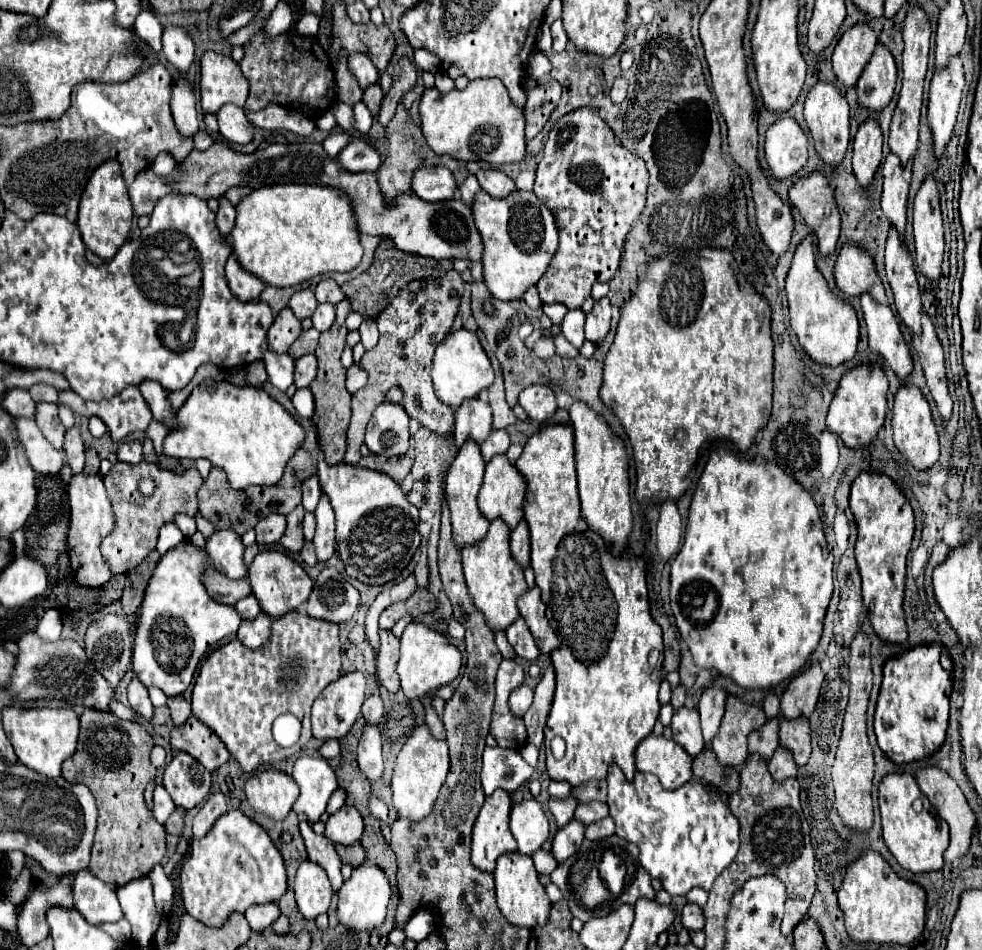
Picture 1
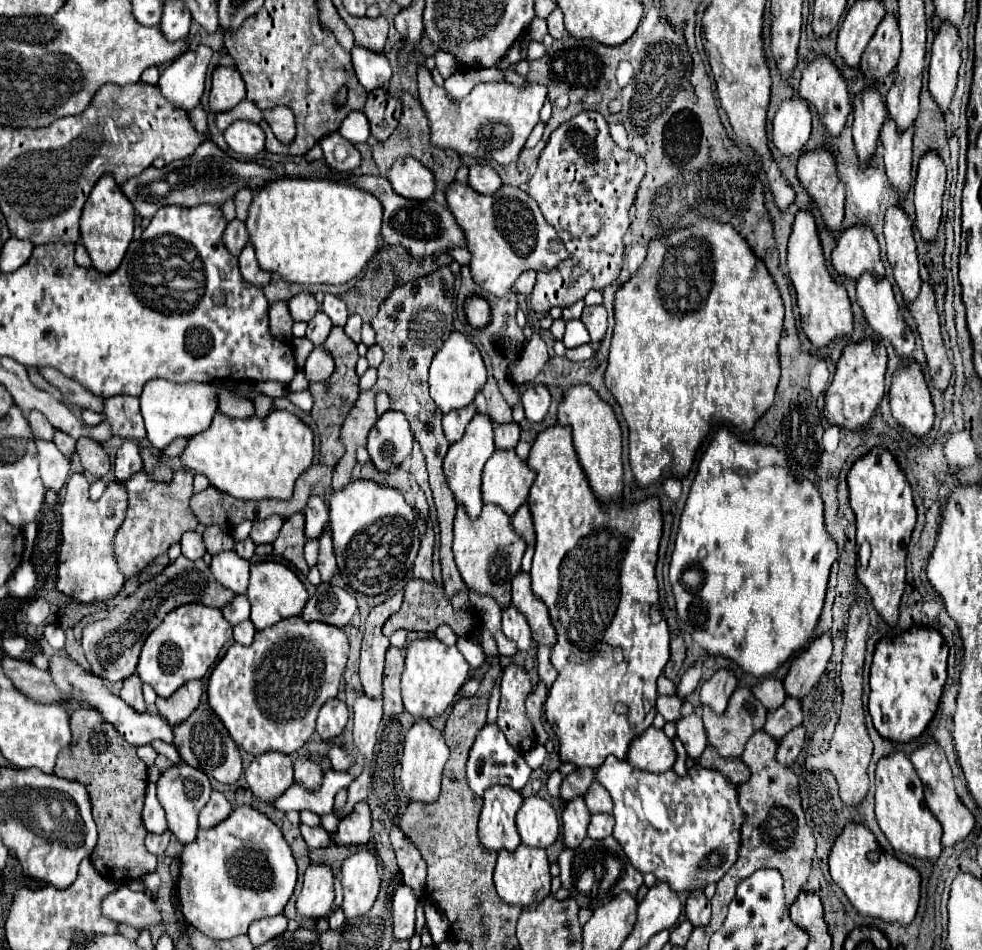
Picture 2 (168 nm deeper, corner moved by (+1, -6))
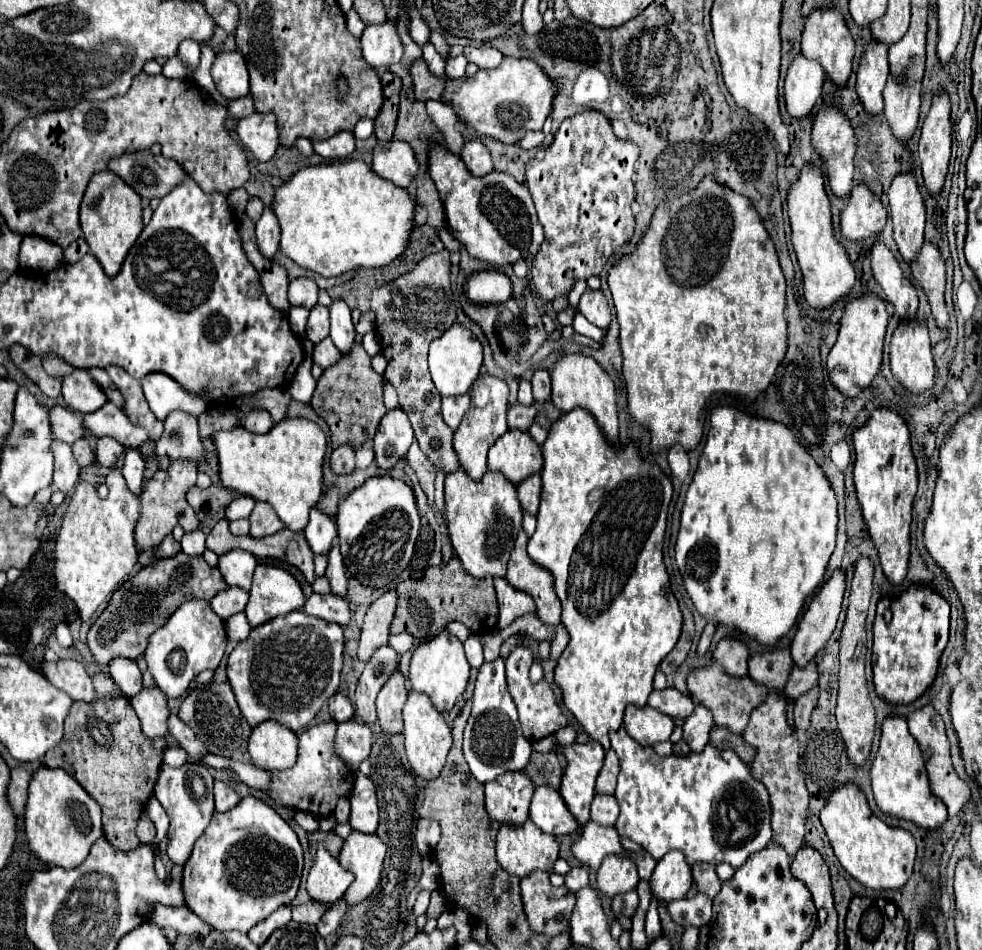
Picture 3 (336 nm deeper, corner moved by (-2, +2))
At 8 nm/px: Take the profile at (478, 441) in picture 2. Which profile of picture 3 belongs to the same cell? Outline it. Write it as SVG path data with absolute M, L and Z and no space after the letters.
M479 377L473 383L471 389L471 409L465 415L465 421L461 421L459 429L455 431L455 439L453 439L453 447L455 453L459 457L459 465L469 473L469 477L473 481L481 481L481 477L487 471L487 451L489 447L509 429L507 427L507 395L509 395L509 387L503 379L499 377Z

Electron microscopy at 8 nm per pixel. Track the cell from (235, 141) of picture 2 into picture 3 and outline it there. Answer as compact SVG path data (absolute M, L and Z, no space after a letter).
M251 113L237 121L235 133L239 141L259 159L269 161L279 147L277 143L277 123L271 113Z

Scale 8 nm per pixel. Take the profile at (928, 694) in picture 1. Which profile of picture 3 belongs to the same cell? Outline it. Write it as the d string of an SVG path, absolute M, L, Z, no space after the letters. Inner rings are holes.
M909 587L897 599L881 599L875 617L873 685L875 693L889 705L911 705L935 681L939 659L949 641L949 605L929 587ZM889 603L889 605L885 605ZM891 607L891 623L889 623Z

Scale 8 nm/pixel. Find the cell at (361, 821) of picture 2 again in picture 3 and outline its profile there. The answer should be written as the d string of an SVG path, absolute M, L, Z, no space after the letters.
M355 773L349 825L359 833L375 833L379 825L379 805L375 795L375 785L363 773Z

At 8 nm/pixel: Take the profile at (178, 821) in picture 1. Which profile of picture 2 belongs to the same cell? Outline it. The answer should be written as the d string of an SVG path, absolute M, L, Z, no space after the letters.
M166 831L162 835L154 835L154 833L146 835L146 849L152 851L154 855L158 855L158 857L166 851L168 843L170 843L170 831Z

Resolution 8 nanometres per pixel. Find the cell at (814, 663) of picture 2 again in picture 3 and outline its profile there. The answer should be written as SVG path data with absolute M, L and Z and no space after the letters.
M843 571L835 573L831 579L827 579L827 583L823 583L823 587L819 589L819 593L813 597L807 613L803 615L799 627L797 627L797 633L795 633L795 639L791 643L791 657L793 657L793 663L797 667L807 667L809 661L815 659L815 655L827 645L827 641L831 639L833 631L835 631L835 623L837 623L837 617L839 617L839 611L841 611L841 603L843 603L843 591L845 591L845 577L843 577Z

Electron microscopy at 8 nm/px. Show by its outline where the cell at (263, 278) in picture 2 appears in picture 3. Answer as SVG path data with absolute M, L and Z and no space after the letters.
M265 207L261 219L257 221L255 235L257 235L259 253L265 259L273 259L273 255L279 249L279 229L277 229L277 219L273 217L273 211L269 207Z

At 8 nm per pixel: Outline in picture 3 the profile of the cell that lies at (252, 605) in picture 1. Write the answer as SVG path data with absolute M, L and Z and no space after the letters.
M227 587L221 593L217 593L217 597L211 599L211 607L219 617L223 617L227 621L231 615L245 609L247 599L249 599L247 591L237 589L237 587Z

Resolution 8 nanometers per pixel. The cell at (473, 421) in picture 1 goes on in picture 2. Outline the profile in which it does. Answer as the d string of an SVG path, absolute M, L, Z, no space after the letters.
M470 403L470 405L462 407L462 409L452 409L450 413L446 413L446 415L442 417L444 435L446 435L446 439L448 439L450 443L458 441L458 439L464 435L464 429L466 429L466 425L470 423L470 419L474 417L474 413L476 413L476 405Z

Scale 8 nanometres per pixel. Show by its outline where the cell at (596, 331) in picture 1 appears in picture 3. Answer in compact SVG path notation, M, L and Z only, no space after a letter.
M585 291L581 301L579 301L579 311L599 329L607 329L609 321L611 321L611 313L609 313L609 305L607 299L603 297L601 291Z

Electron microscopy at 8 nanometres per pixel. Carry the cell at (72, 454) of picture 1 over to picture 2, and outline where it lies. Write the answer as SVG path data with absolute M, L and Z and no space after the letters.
M78 439L76 453L80 457L80 463L86 471L90 471L96 477L104 477L110 471L110 457L104 451L104 447L92 439Z

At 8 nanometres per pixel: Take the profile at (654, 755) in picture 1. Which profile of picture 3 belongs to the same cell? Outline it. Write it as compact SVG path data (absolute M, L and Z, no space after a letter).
M627 707L625 719L623 719L625 731L631 739L635 739L641 745L653 747L655 743L669 741L671 731L675 727L673 719L669 715L657 713L657 709L647 707Z

